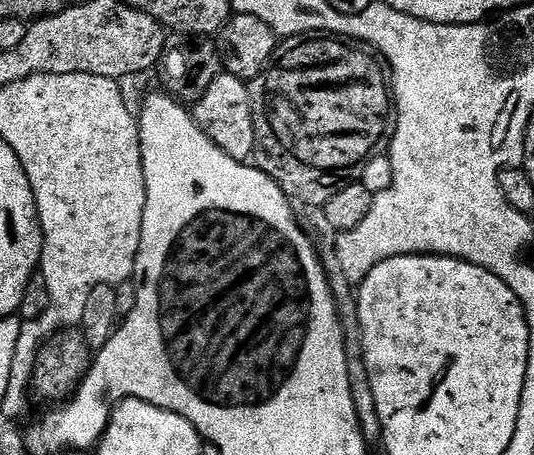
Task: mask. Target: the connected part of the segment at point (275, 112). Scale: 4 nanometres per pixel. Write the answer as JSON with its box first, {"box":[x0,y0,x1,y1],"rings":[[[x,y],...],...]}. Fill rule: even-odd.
{"box":[251,37,396,209],"rings":[[[308,37],[301,43],[304,44],[297,51],[279,56],[280,67],[269,66],[264,74],[251,80],[256,130],[254,163],[284,190],[289,200],[320,209],[334,193],[360,180],[366,165],[391,144],[396,132],[396,109],[390,71],[379,54],[360,45],[353,46],[356,48],[352,51],[352,71],[348,71],[349,44],[343,38]]]}

